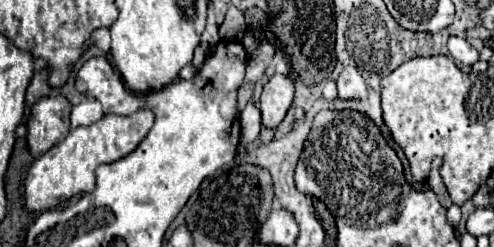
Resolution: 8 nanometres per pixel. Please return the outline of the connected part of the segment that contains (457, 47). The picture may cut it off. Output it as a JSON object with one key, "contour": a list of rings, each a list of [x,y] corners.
{"contour":[[[452,36],[448,40],[448,50],[450,50],[452,58],[458,60],[458,62],[462,62],[462,64],[472,66],[478,60],[478,52],[464,38],[460,38],[460,36]]]}

